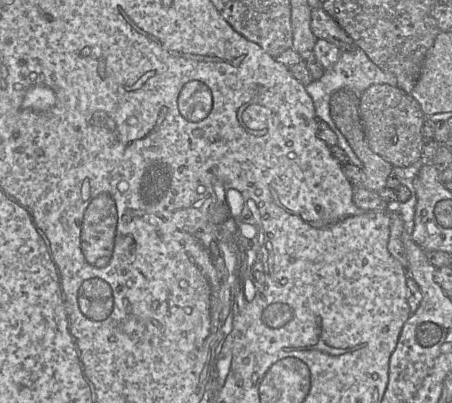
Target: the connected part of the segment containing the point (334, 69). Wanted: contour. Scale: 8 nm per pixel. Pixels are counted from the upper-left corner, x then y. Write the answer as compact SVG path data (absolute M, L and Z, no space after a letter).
M356 47L350 51L341 51L338 61L331 68L326 69L325 73L320 79L313 80L310 84L305 86L306 92L313 100L315 114L318 120L324 121L329 126L329 128L337 136L337 146L345 151L350 163L358 166L361 169L361 160L357 157L347 139L337 128L330 116L330 98L332 93L339 89L348 89L354 92L356 95L361 96L368 87L374 84L388 84L390 86L397 86L397 78L394 74L385 72L379 68L362 49Z

